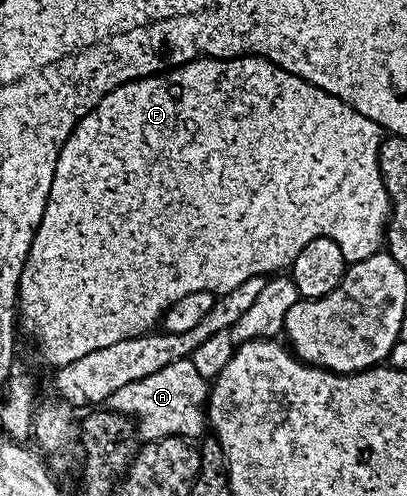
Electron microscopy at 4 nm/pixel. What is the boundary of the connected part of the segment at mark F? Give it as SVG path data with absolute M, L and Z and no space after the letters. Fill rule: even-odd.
M246 55L243 57L231 57L228 59L218 59L207 57L189 62L188 65L179 65L162 71L151 77L140 77L138 81L128 81L126 85L115 87L107 94L98 105L77 122L73 128L73 133L63 143L59 151L59 159L55 163L55 175L51 179L51 191L47 199L47 207L43 211L43 219L35 231L35 239L31 243L31 251L25 260L25 266L21 272L21 282L17 288L17 304L19 306L19 325L25 328L25 333L37 344L37 353L52 367L60 367L67 363L75 363L75 359L83 359L83 355L91 355L91 351L99 351L99 347L111 347L111 343L119 343L128 337L141 337L144 333L150 332L153 325L162 320L165 310L171 308L183 295L191 295L191 291L207 291L214 295L220 295L239 287L239 283L247 283L247 279L262 275L273 275L278 271L285 271L292 266L293 261L311 243L311 239L326 237L335 243L339 243L339 251L343 251L346 262L362 261L371 255L375 255L383 245L385 240L385 226L391 212L391 202L389 193L385 190L385 184L381 178L381 168L379 167L379 151L383 140L383 130L374 121L367 119L367 115L359 115L345 101L340 101L335 95L299 79L299 75L291 75L291 71L281 69L275 63L271 63L265 57L256 55Z

